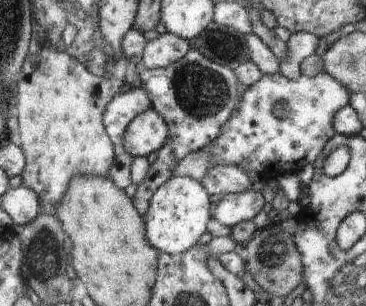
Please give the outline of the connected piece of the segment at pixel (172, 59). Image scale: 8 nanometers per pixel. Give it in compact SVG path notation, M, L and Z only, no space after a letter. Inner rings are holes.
M166 32L147 42L141 62L148 69L165 68L183 59L188 51L191 51L190 42Z

